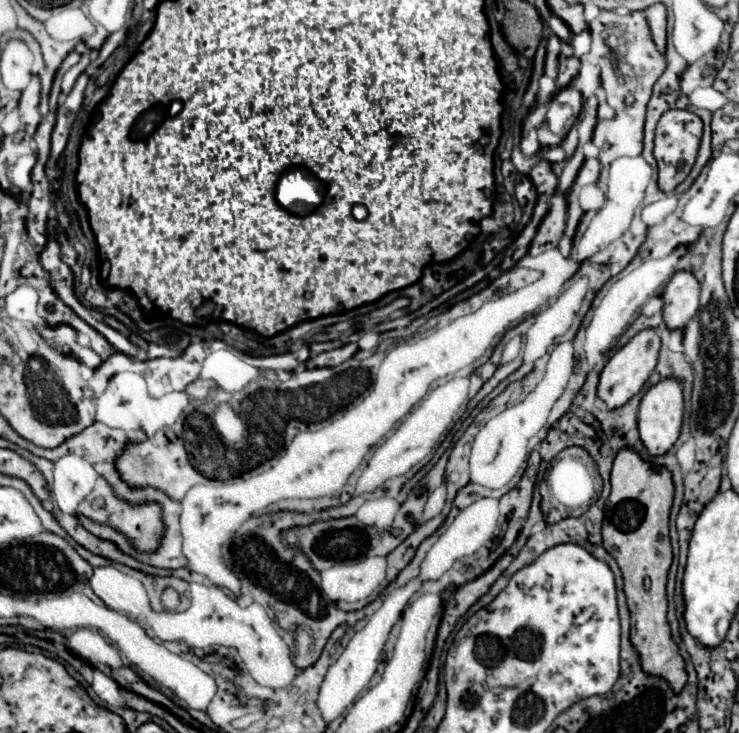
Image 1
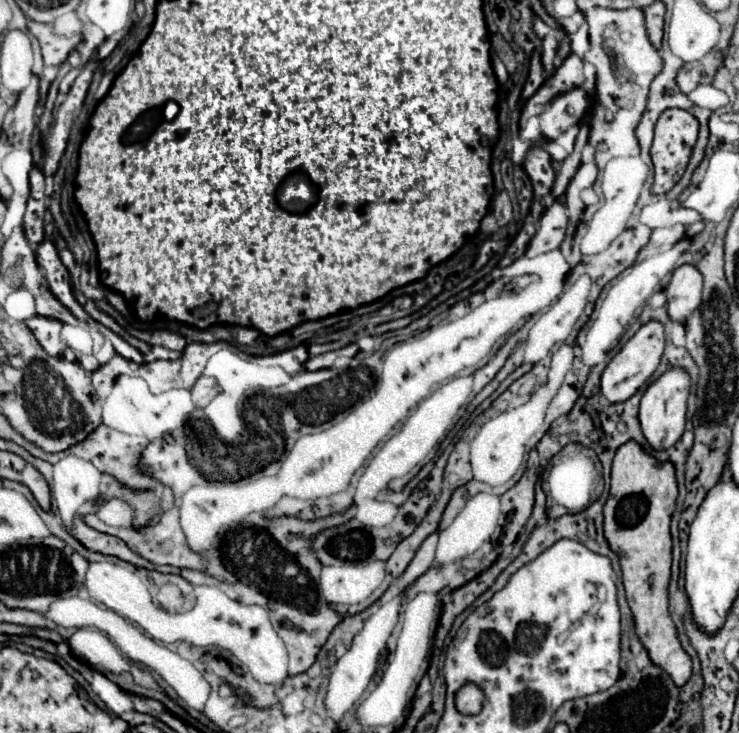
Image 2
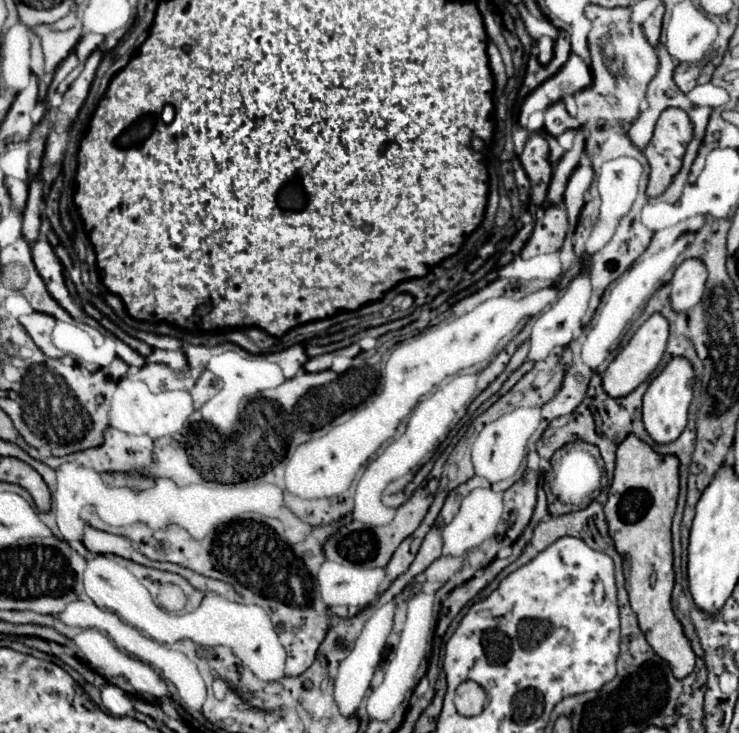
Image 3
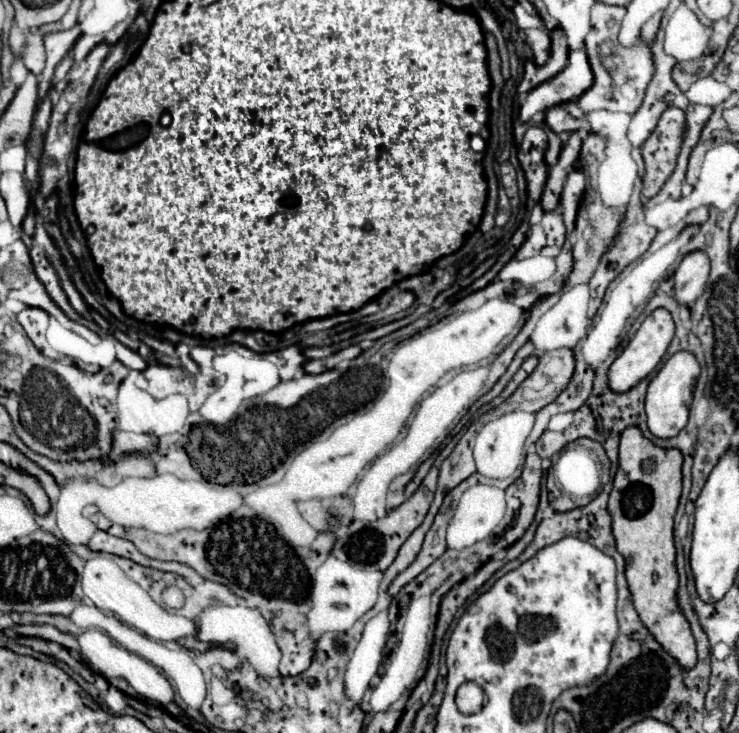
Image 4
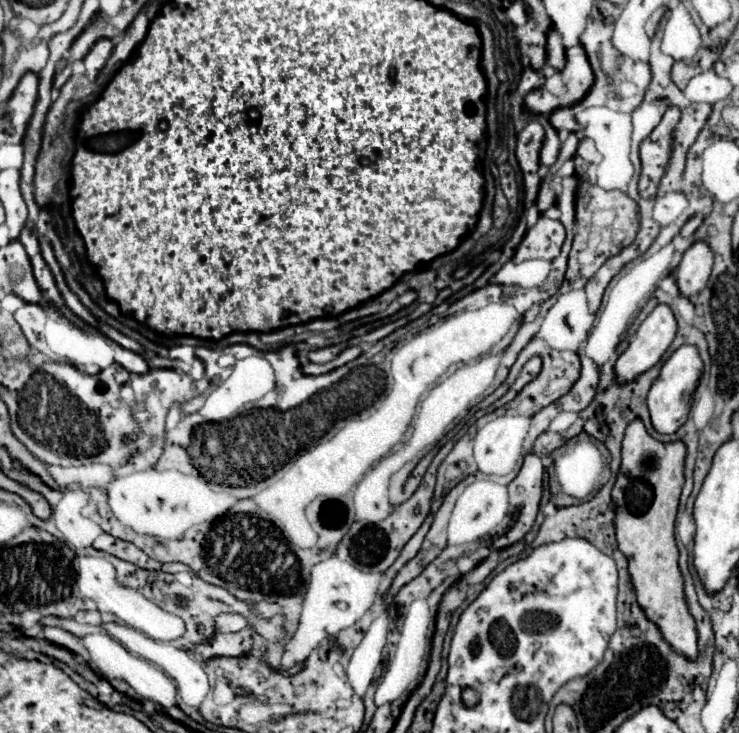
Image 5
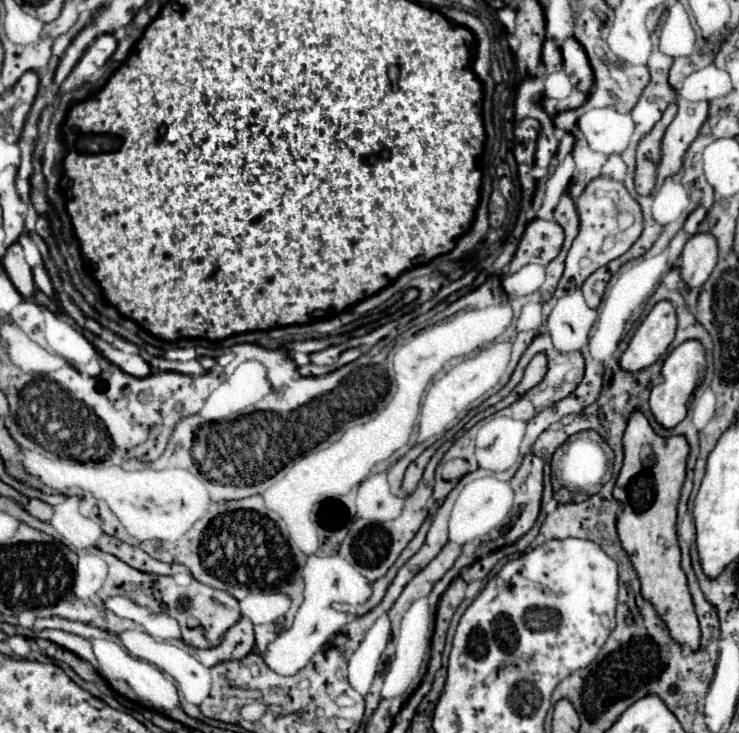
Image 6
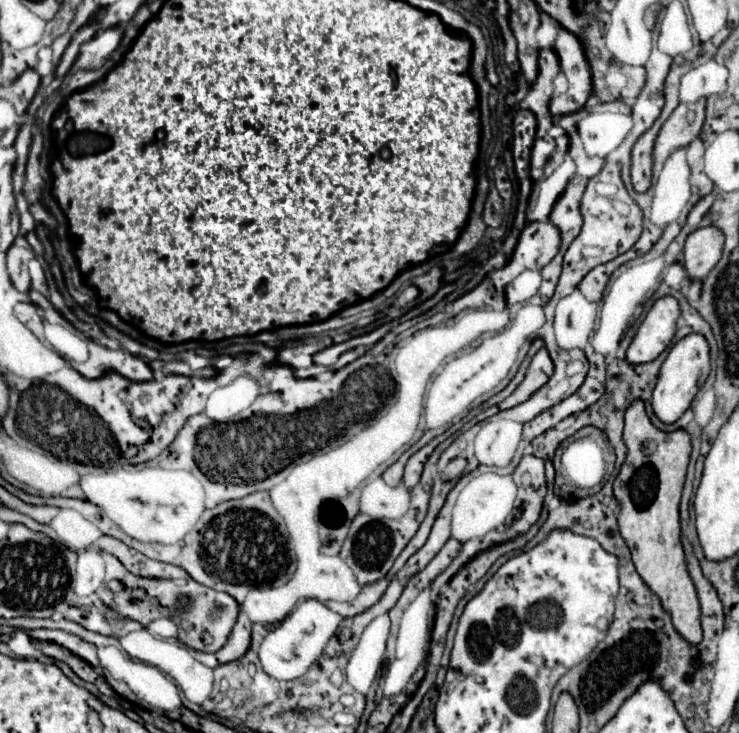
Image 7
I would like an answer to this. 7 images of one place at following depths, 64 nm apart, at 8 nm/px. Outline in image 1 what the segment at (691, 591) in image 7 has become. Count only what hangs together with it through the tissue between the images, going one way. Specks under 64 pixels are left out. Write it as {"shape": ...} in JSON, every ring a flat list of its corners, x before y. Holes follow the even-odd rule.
{"shape":[[622,448,612,468,612,492,606,500,602,540,604,548,618,562,624,578,624,592,630,608,630,642,638,652,640,666,650,676,662,676,674,694,686,684,684,660,678,654,666,620,666,576,672,564,668,536,668,514,674,498,672,476,666,468,652,468,630,448]]}

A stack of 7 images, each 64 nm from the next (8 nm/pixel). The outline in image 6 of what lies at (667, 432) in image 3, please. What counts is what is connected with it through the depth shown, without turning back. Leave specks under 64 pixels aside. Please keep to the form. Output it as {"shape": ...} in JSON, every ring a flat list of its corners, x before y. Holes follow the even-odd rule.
{"shape":[[696,340,682,342,668,354,668,358,662,364,662,382,656,384,650,392,650,410,662,428,670,430,686,418,690,398,698,388,698,384,704,380,704,374,706,374,706,358,700,342]]}

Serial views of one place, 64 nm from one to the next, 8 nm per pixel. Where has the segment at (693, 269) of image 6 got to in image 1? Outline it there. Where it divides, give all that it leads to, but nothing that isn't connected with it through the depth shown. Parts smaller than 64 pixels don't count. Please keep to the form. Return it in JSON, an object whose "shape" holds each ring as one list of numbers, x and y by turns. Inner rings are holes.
{"shape":[[676,272,670,284,666,286,662,300,664,300,662,318,668,330,684,328,698,312,700,284,696,284,692,272]]}

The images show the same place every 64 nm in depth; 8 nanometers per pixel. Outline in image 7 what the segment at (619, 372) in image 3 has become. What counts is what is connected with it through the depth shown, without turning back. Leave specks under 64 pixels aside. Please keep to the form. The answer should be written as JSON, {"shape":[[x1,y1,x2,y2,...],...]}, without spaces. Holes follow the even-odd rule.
{"shape":[[672,296,656,300,646,318,642,320,626,352,626,362,636,366,656,360,672,342,678,318,680,318,680,306]]}

